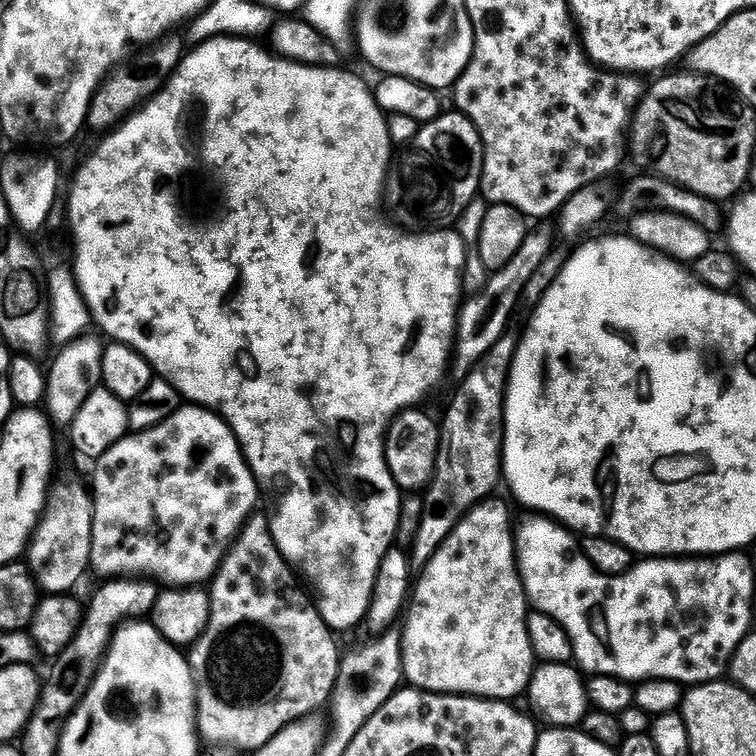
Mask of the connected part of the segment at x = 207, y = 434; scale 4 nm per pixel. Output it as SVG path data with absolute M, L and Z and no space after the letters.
M182 406L173 416L166 418L166 422L162 422L153 428L148 428L145 432L132 432L125 436L124 439L120 440L117 444L110 446L110 450L106 450L106 454L95 457L94 464L96 464L96 469L92 472L92 488L90 487L90 497L92 499L92 557L90 568L92 572L96 571L98 575L104 576L100 578L151 578L157 585L164 584L160 586L167 586L172 590L192 590L197 586L207 585L209 581L215 577L216 573L220 571L220 564L223 563L232 545L236 543L240 532L243 531L245 524L248 523L249 516L257 511L256 488L258 492L258 481L256 475L252 473L252 467L248 465L248 459L244 456L244 449L240 447L239 442L236 440L236 435L230 430L230 426L226 421L223 420L219 414L210 412L206 408L199 406Z

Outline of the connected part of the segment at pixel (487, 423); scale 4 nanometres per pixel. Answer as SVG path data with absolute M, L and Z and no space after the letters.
M505 330L502 338L463 377L456 397L448 404L448 413L442 416L440 453L432 483L423 493L424 513L418 526L418 538L410 549L413 565L423 566L439 550L461 520L478 504L493 495L496 483L502 480L504 455L504 395L508 392L508 375L516 357L520 336Z

